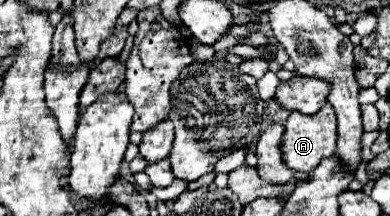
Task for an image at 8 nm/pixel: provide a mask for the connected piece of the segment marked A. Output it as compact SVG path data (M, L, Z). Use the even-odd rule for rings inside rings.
M324 103L322 109L314 115L302 115L298 111L290 113L290 117L286 121L286 131L282 135L280 149L282 149L282 159L290 169L302 171L302 173L314 171L314 167L324 157L332 157L336 151L336 113L334 113L334 107L330 103Z

